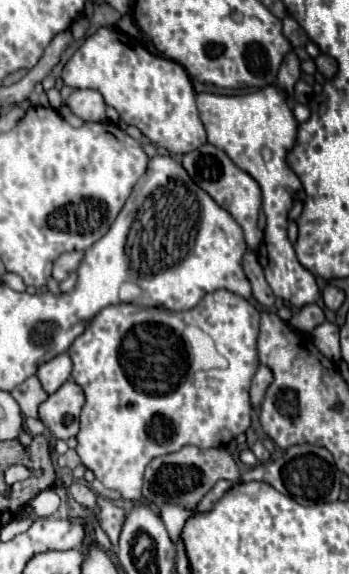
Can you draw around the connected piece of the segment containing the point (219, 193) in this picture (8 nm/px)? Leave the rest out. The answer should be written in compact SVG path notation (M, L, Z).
M210 143L202 145L200 149L194 149L194 151L186 153L184 159L182 159L182 167L188 171L188 175L192 177L192 181L200 189L204 189L222 209L226 209L236 219L236 223L244 231L248 247L258 247L260 241L262 241L262 231L256 225L260 203L262 203L258 183L246 171L238 169L222 149L218 149L218 147L210 145Z

